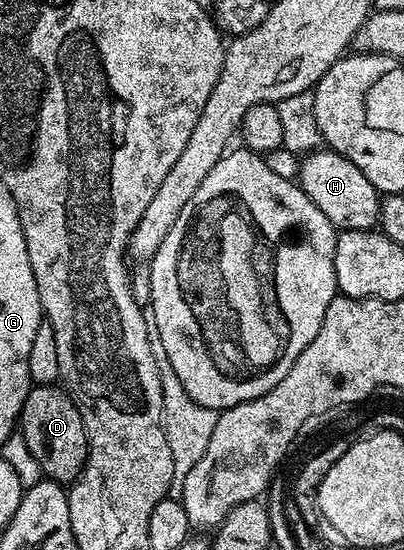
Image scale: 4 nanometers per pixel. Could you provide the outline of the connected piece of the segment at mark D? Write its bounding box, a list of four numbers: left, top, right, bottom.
[20,384,86,483]

